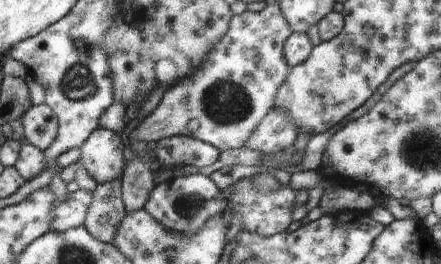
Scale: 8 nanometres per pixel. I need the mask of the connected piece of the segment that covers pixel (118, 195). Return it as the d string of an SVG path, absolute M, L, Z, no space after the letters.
M117 177L99 183L92 192L91 204L83 226L97 240L113 244L117 229L125 215L122 180Z

